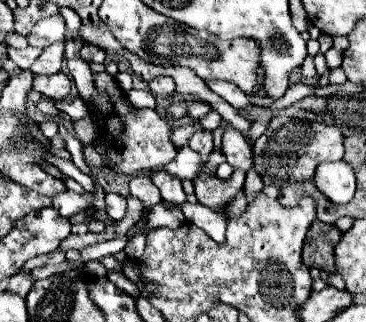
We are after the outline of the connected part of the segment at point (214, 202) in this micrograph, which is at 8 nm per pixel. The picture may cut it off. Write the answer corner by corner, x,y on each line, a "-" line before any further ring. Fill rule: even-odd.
201,168
201,176
197,176
193,180
197,200
201,204
209,206
209,208
229,204
233,200
233,196
237,194
237,190
243,188
243,182
245,182
245,172
243,170
234,170
231,180
223,182
219,178
209,178
203,168

